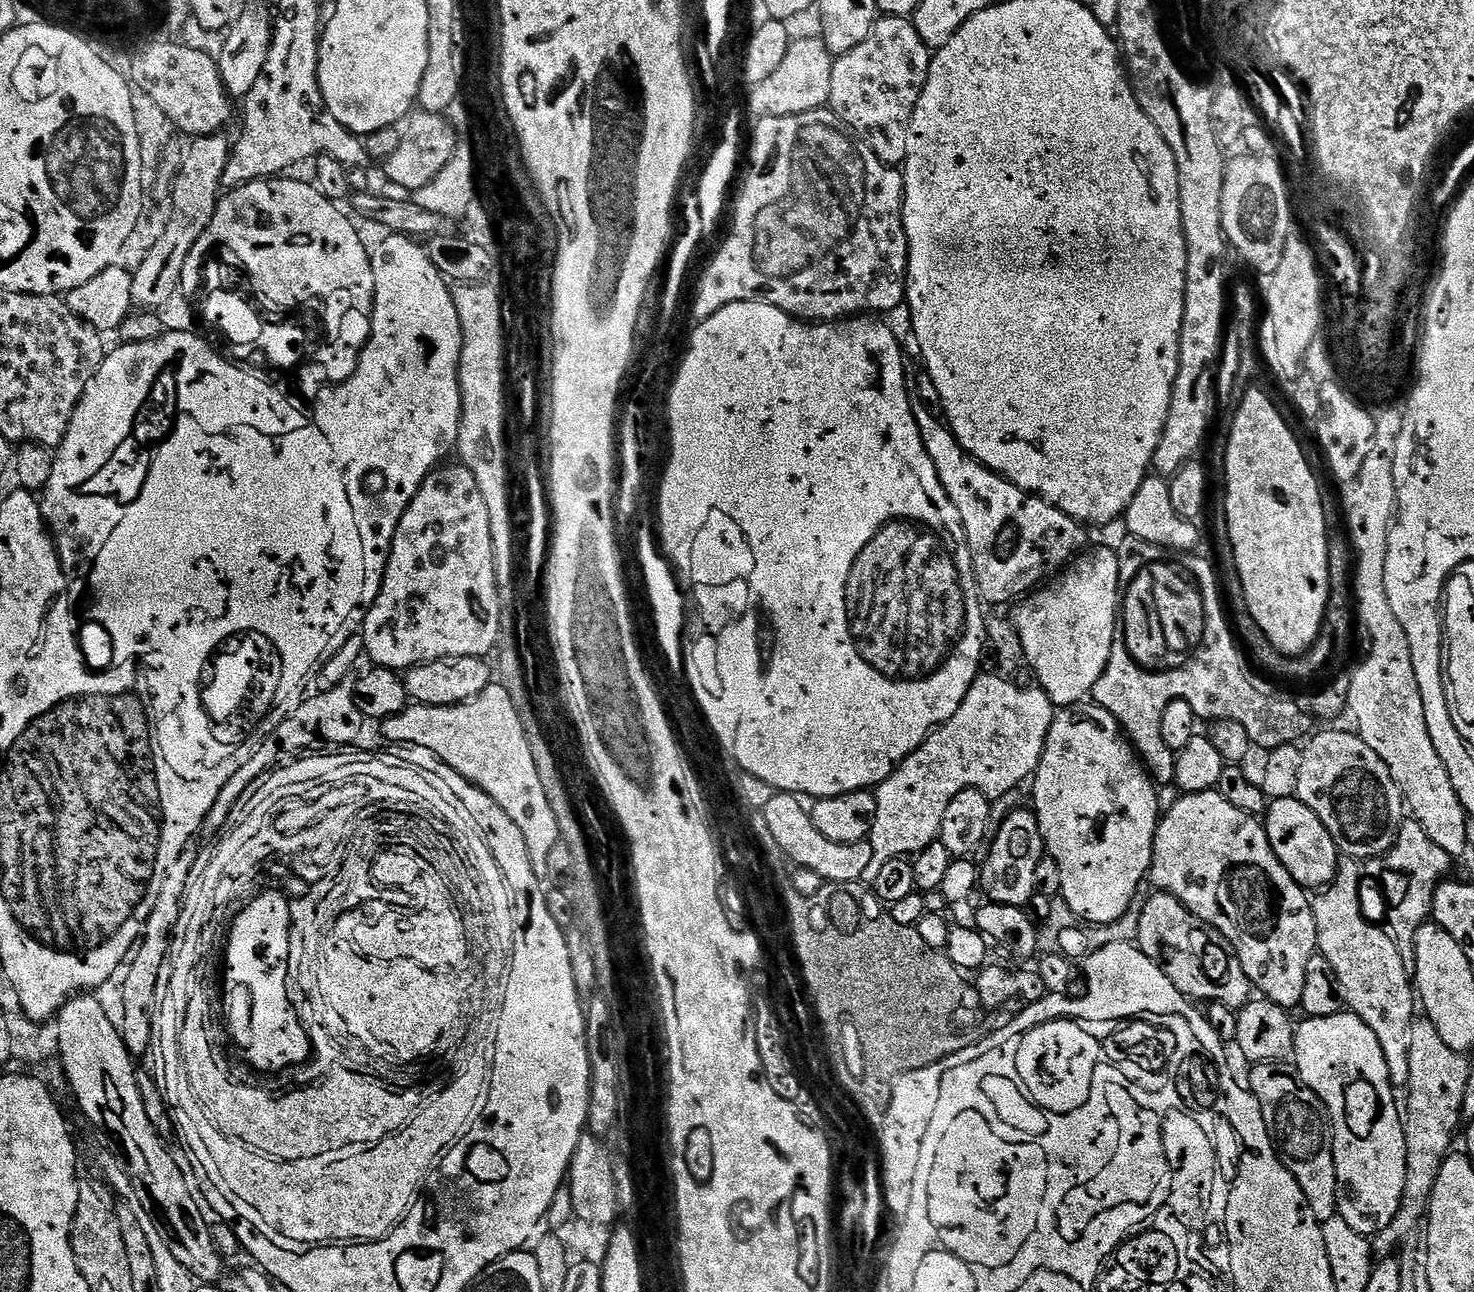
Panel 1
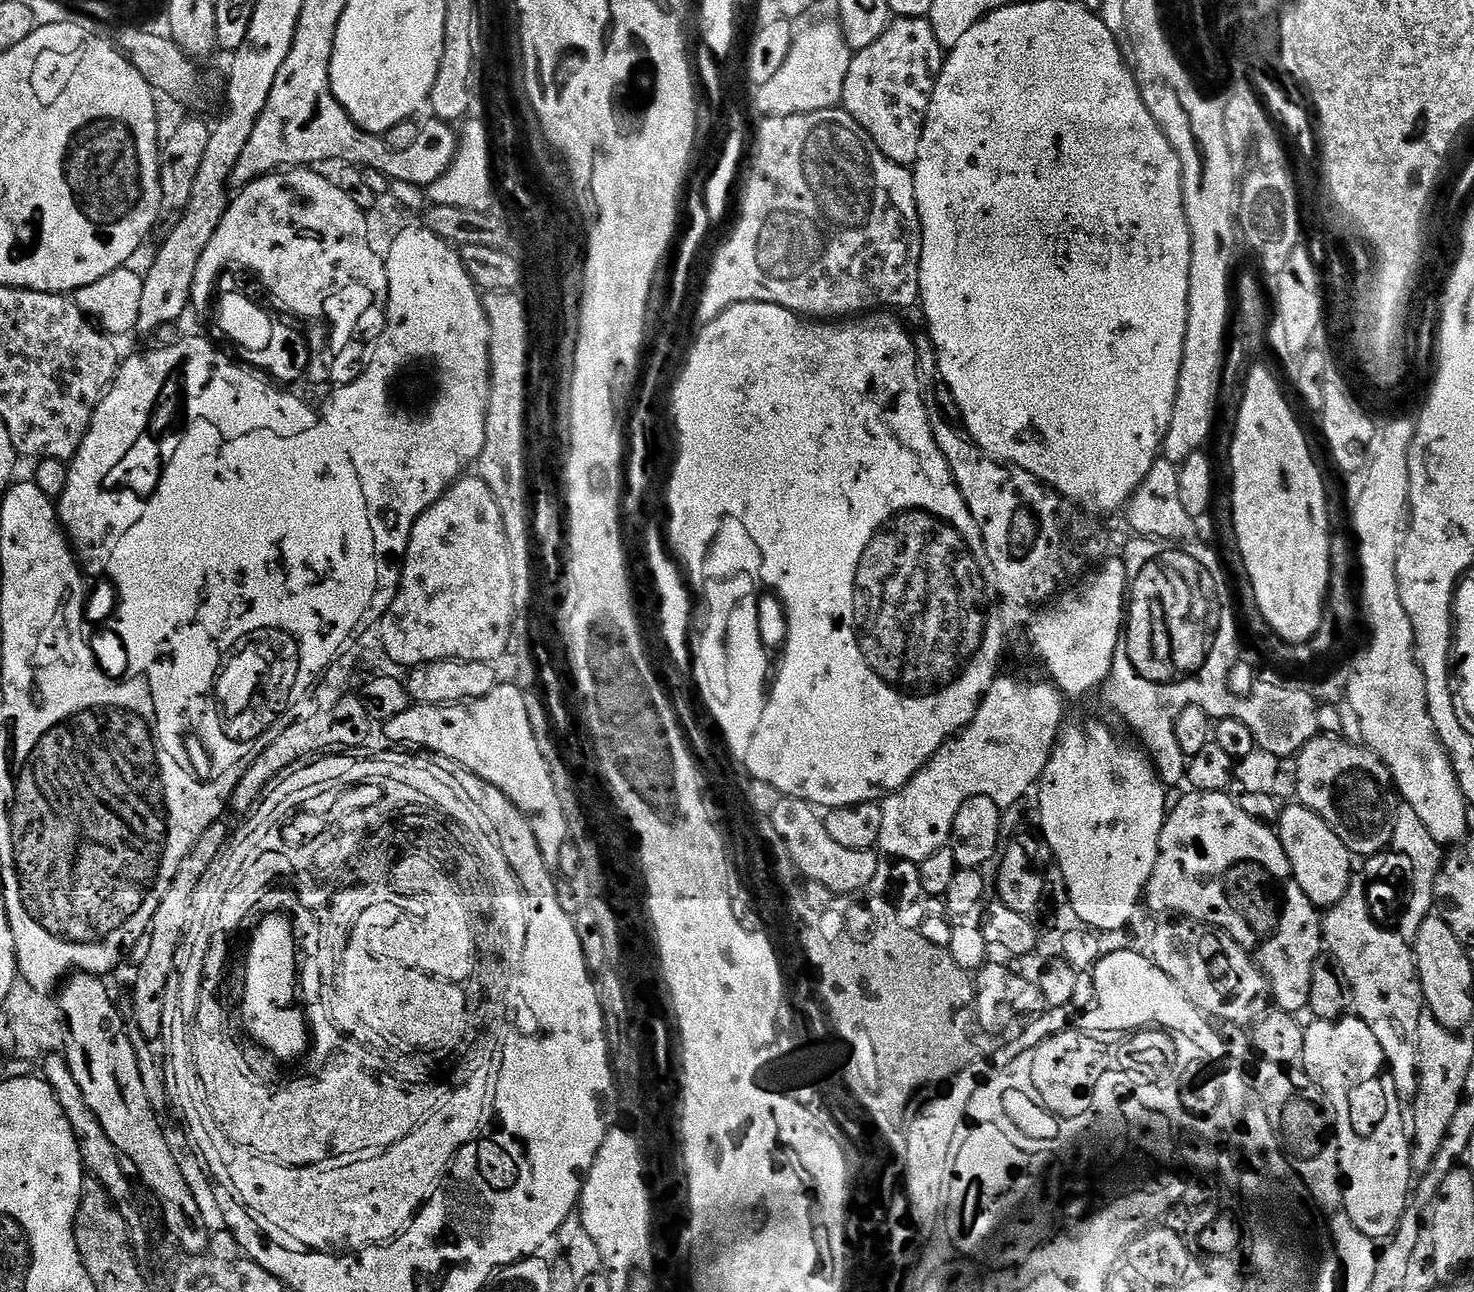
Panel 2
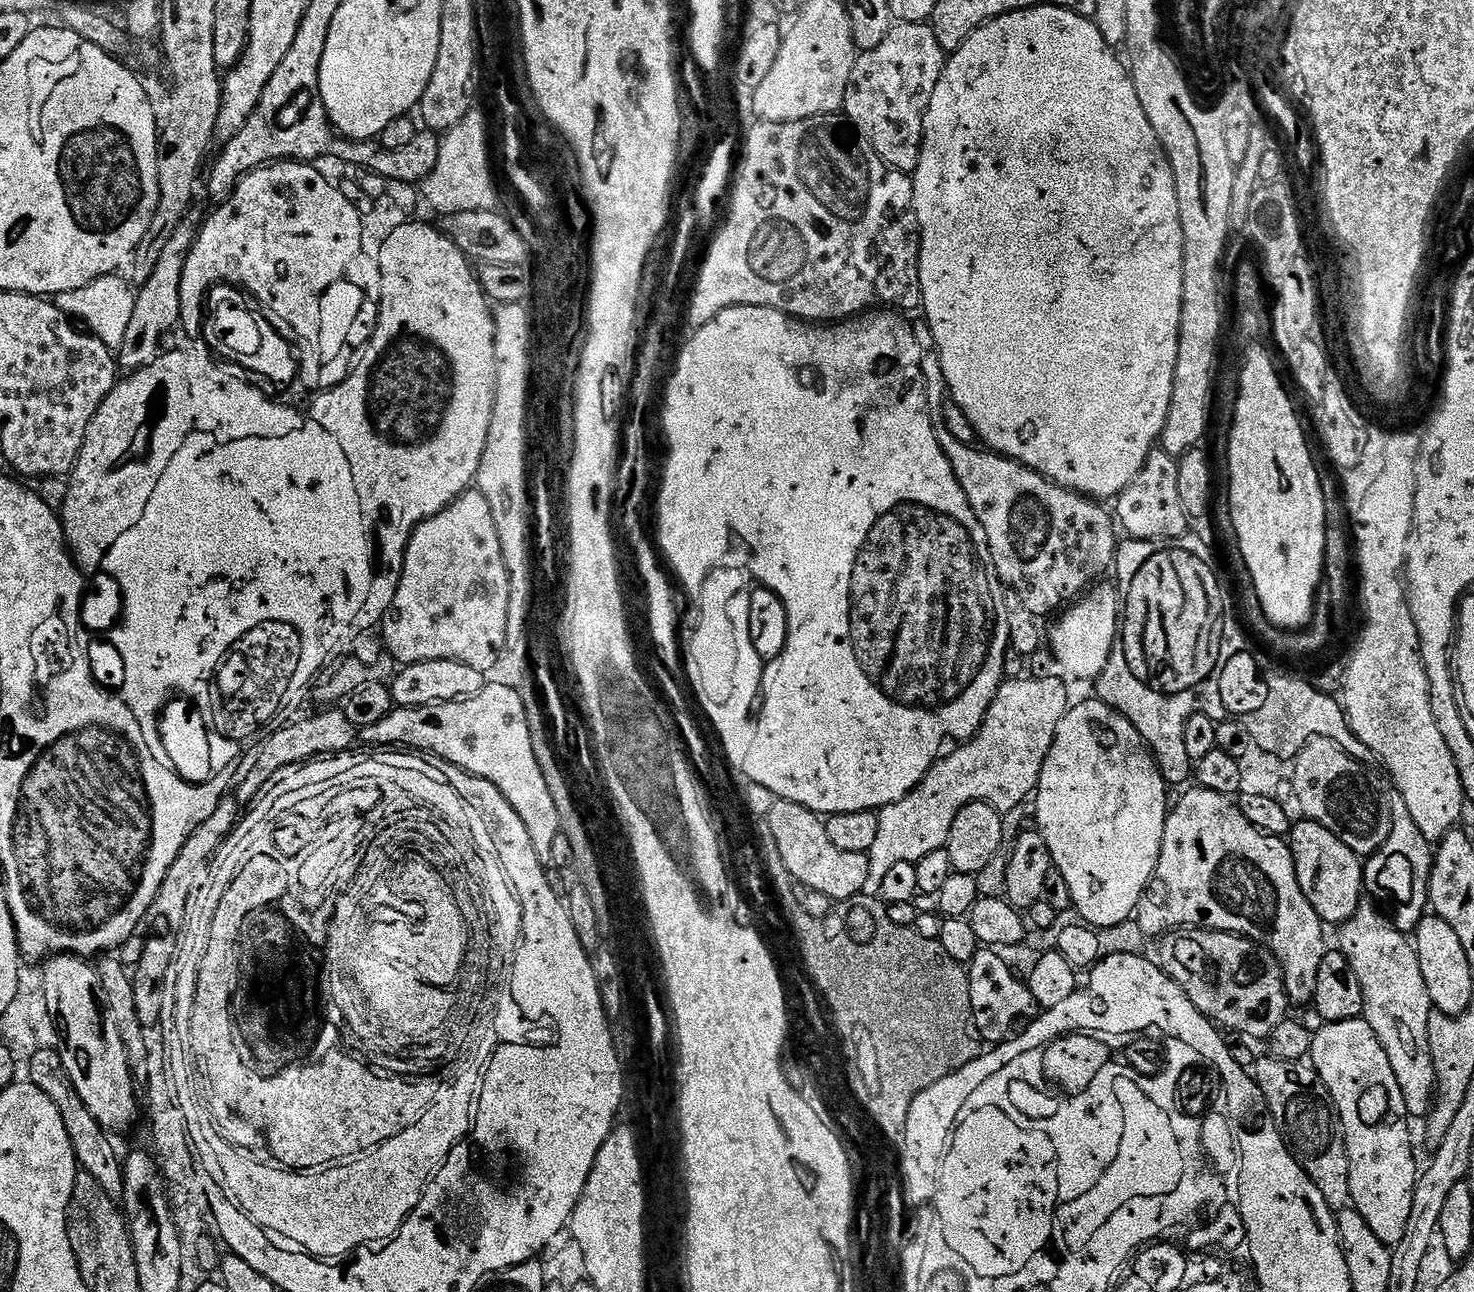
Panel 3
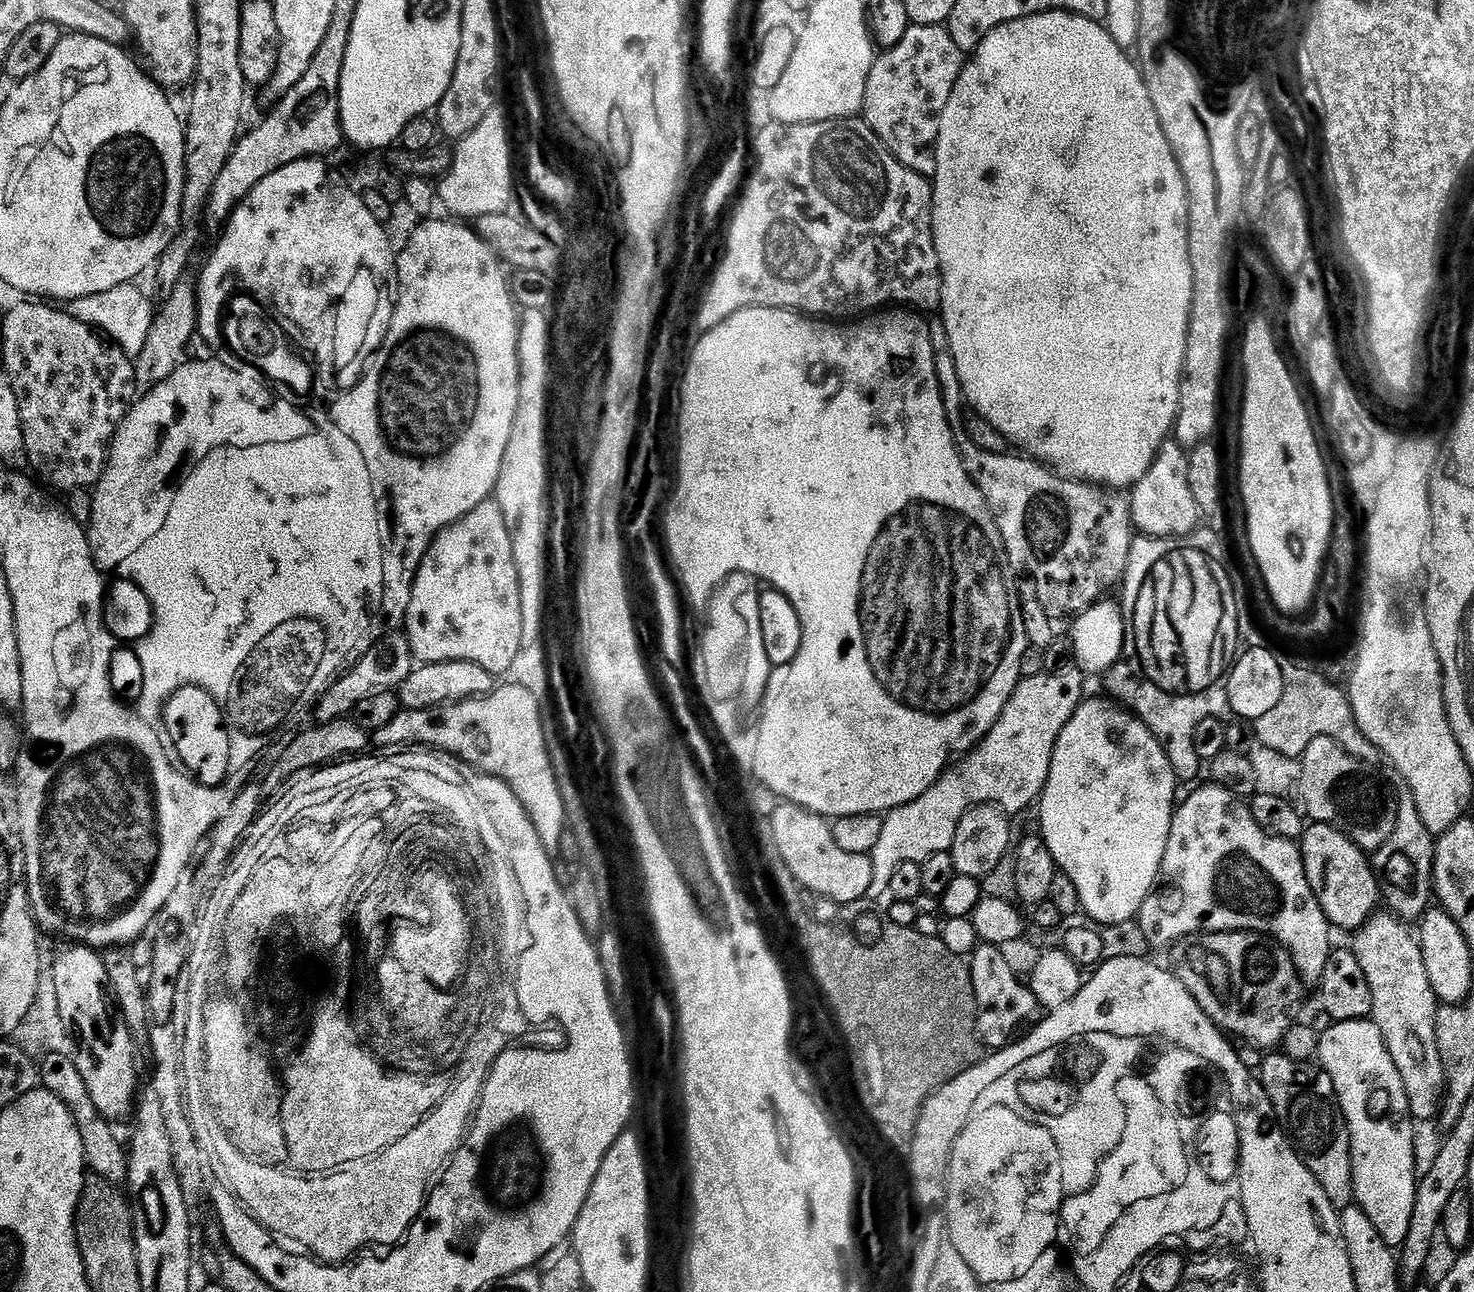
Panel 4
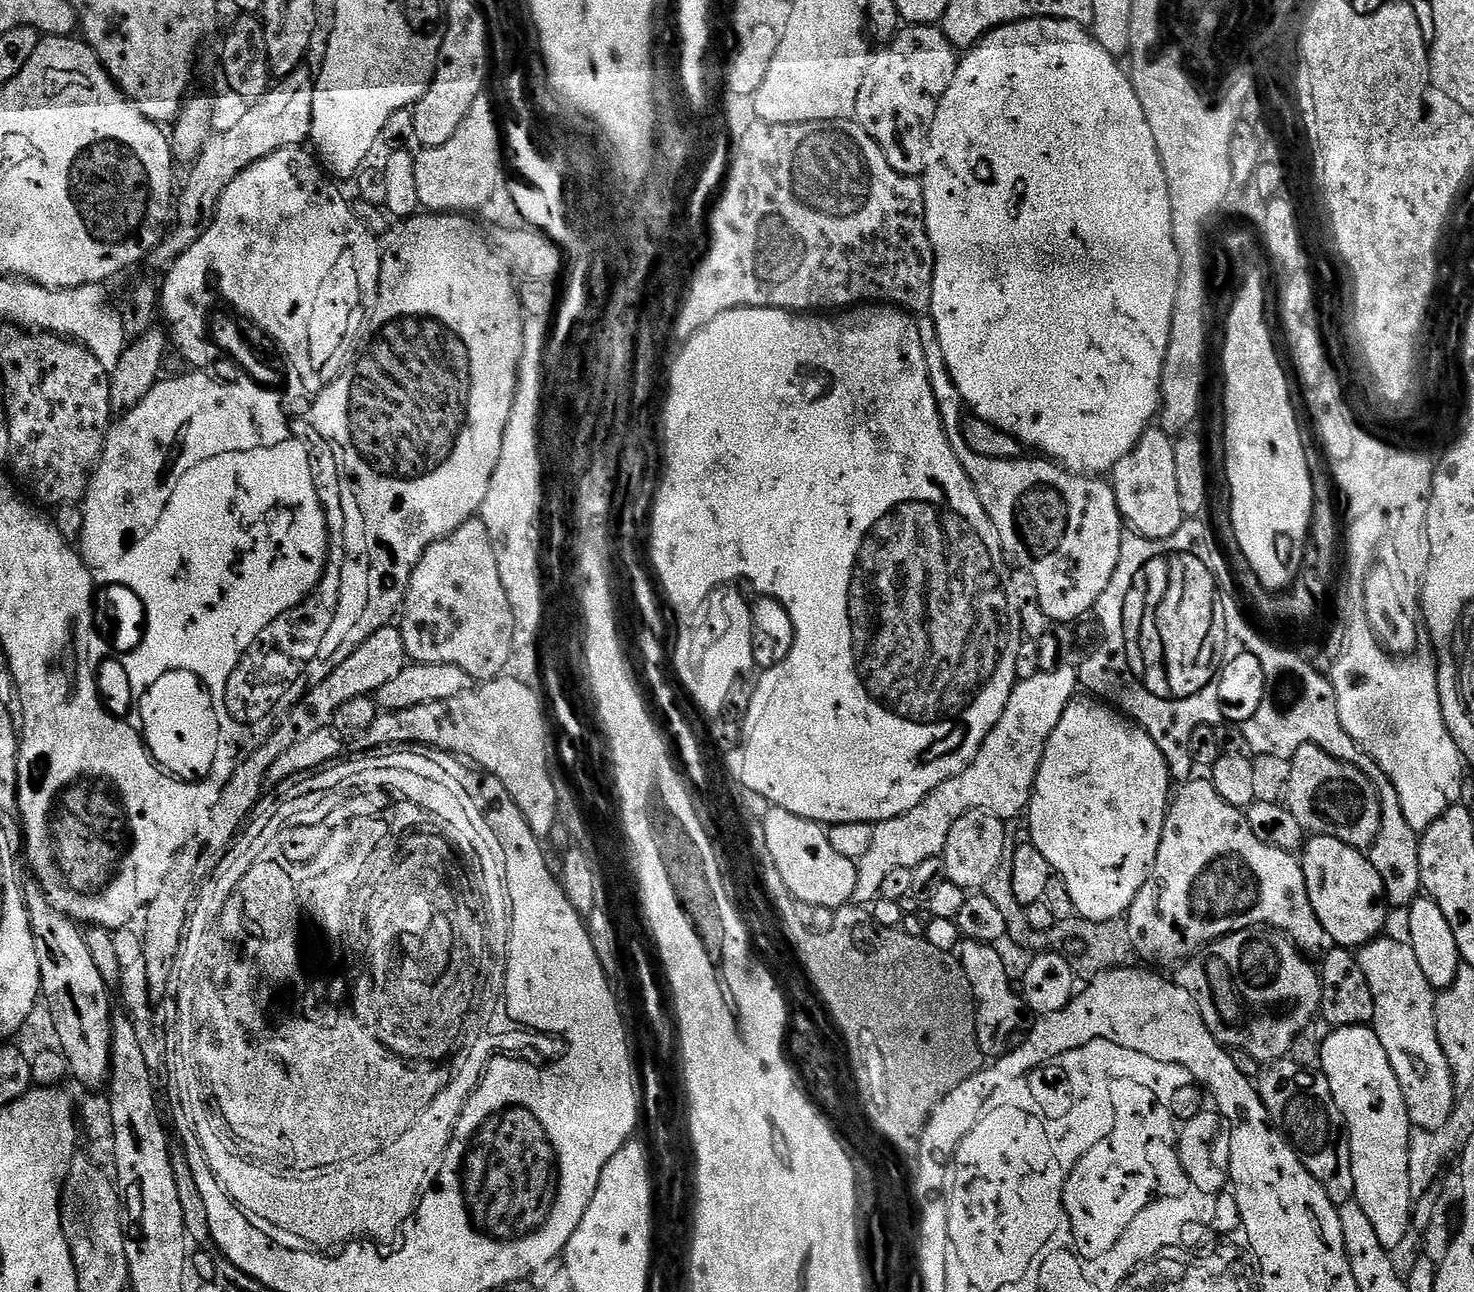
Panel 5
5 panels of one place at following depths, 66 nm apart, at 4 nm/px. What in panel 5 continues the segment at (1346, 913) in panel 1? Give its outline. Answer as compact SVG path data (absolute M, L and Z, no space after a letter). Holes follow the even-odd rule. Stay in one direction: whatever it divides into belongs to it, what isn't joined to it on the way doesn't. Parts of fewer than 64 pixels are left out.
M1384 939L1369 941L1358 952L1362 974L1366 974L1370 994L1374 994L1374 1027L1386 1050L1386 1058L1390 1058L1390 1066L1394 1066L1398 1086L1402 1086L1402 1098L1406 1098L1413 1129L1436 1132L1447 1126L1458 1095L1446 1054L1438 1042L1437 993L1426 982L1426 974L1418 966L1411 943Z

